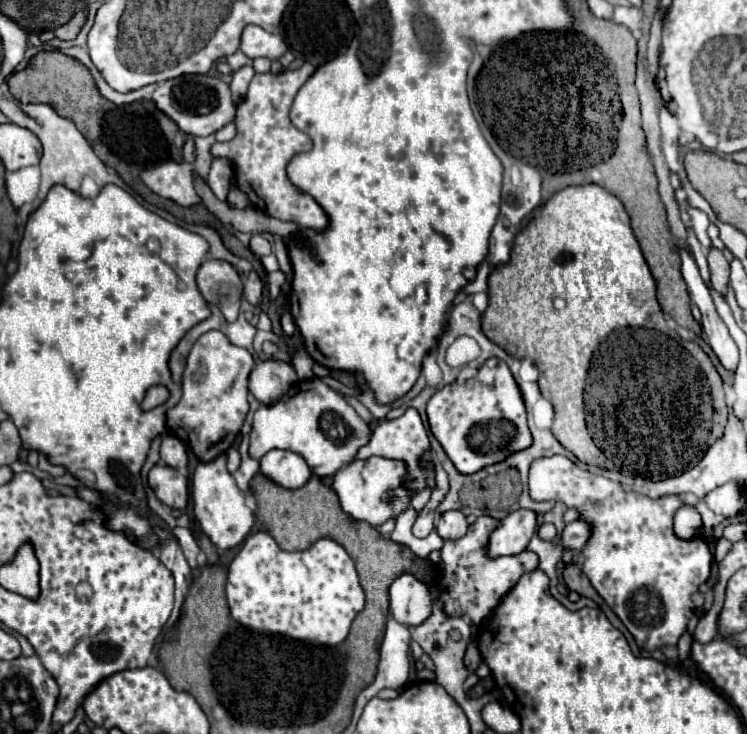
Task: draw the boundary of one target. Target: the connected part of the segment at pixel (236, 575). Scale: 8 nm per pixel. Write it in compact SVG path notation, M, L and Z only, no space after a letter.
M257 532L245 540L241 552L229 566L227 600L231 616L247 628L271 634L285 634L295 640L307 640L313 644L335 646L347 638L353 618L365 604L365 594L359 586L353 560L337 542L323 538L303 552L285 552L267 532Z

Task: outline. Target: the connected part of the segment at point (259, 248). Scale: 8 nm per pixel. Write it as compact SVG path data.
M255 234L253 238L251 238L251 252L257 256L257 258L261 258L261 256L267 256L267 254L271 254L271 244L263 238L263 236L259 236L259 234Z

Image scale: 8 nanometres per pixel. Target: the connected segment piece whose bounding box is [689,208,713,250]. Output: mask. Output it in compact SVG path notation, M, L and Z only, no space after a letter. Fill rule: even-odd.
M689 208L689 214L691 214L691 226L693 226L699 242L703 244L705 250L709 250L713 244L711 244L711 238L707 236L707 226L709 226L707 216L701 210L695 210L695 208Z

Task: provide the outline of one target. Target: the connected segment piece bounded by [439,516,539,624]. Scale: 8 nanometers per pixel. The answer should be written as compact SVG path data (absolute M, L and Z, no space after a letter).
M481 516L469 524L469 530L463 538L445 542L441 550L441 564L439 564L439 568L443 570L443 582L439 584L439 590L441 590L439 598L449 616L467 614L473 624L481 624L487 616L491 616L493 608L517 584L517 580L525 572L531 572L537 568L539 558L527 550L523 550L517 556L501 556L495 560L487 556L487 550L485 550L487 536L497 526L499 526L499 520Z

